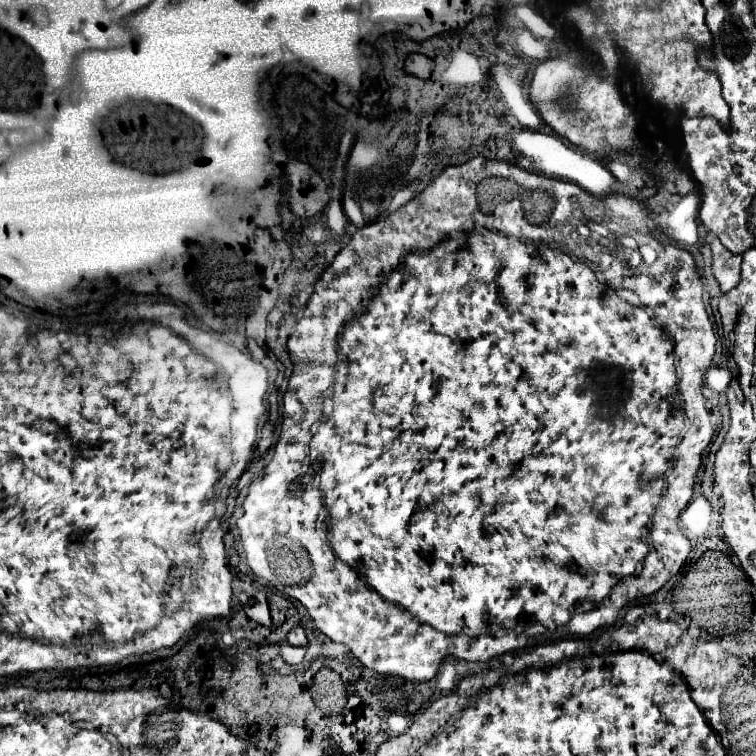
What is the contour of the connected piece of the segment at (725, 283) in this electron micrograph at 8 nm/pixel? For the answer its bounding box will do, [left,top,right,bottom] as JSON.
[711,238,741,294]

